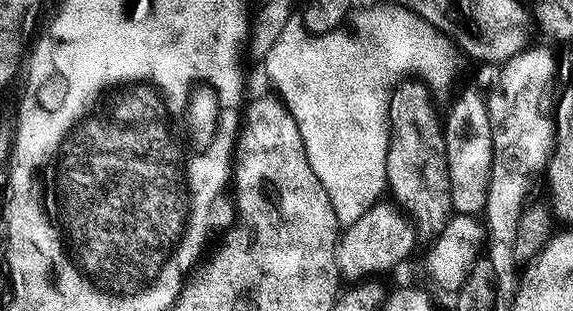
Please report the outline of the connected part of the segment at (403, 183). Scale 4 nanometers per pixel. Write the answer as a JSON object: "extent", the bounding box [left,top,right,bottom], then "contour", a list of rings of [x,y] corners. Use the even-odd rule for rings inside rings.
{"extent":[385,85,454,237],"contour":[[[416,85],[417,87],[405,86],[398,86],[390,101],[389,127],[391,138],[385,158],[387,191],[390,196],[393,194],[394,200],[392,199],[392,202],[404,212],[418,236],[436,237],[447,226],[454,214],[453,202],[451,201],[449,162],[445,156],[445,132],[442,120],[437,120],[437,111],[433,108],[433,99],[425,92],[428,90],[421,85]]]}

